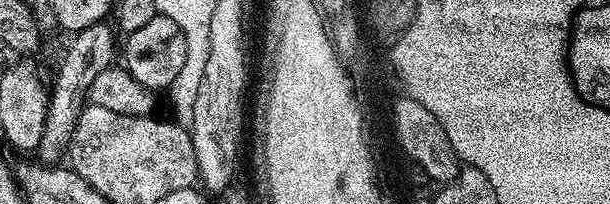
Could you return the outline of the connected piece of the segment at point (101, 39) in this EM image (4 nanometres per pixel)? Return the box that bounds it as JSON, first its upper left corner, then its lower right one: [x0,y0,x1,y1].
[36,21,118,165]

